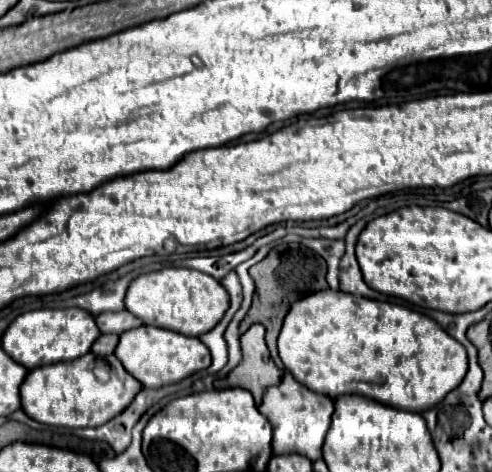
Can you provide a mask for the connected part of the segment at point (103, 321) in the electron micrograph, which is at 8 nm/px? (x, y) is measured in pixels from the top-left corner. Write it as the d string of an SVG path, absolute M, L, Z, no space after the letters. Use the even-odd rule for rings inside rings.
M115 311L115 313L101 313L95 317L95 323L99 327L101 333L113 333L113 335L121 335L129 329L135 329L141 325L141 319L135 317L129 311Z

